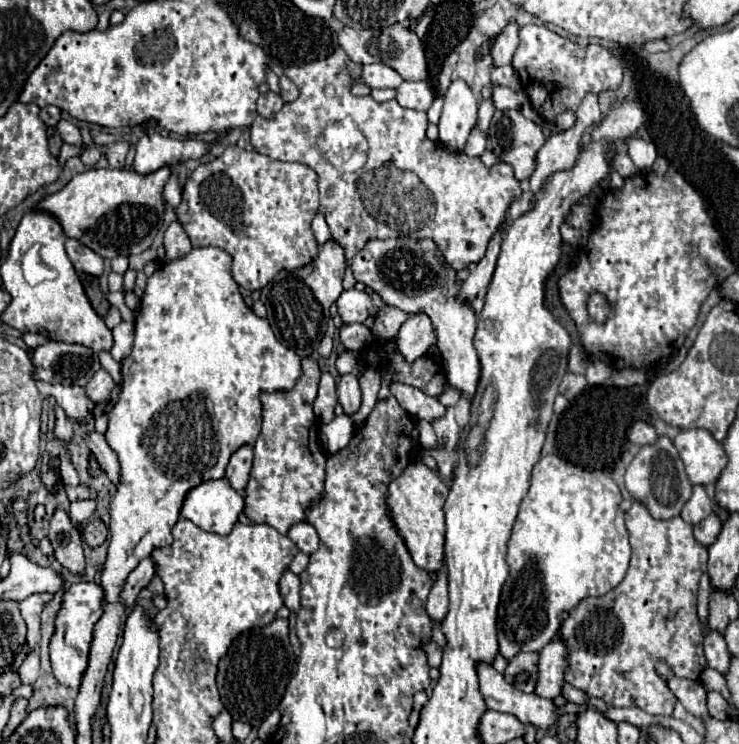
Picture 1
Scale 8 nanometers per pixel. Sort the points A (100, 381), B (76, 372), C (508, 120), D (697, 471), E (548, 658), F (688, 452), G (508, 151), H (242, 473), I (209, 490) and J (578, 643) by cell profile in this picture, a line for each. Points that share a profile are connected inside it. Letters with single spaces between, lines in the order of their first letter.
A
B
C G
D F
E
H
I
J

